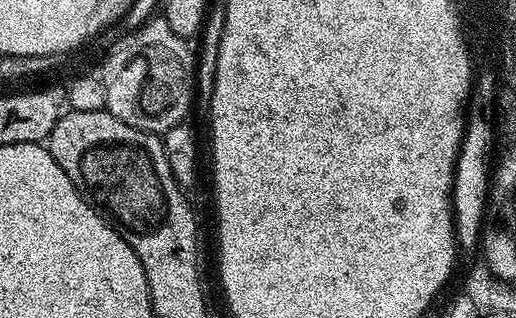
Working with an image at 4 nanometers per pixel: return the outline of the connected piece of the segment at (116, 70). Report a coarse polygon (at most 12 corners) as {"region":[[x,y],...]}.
{"region":[[164,17],[119,34],[105,110],[157,135],[196,96],[196,59]]}

